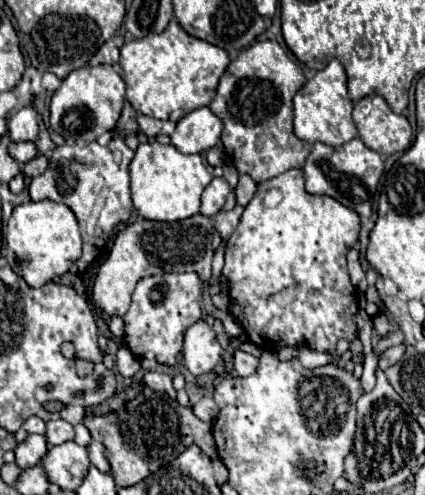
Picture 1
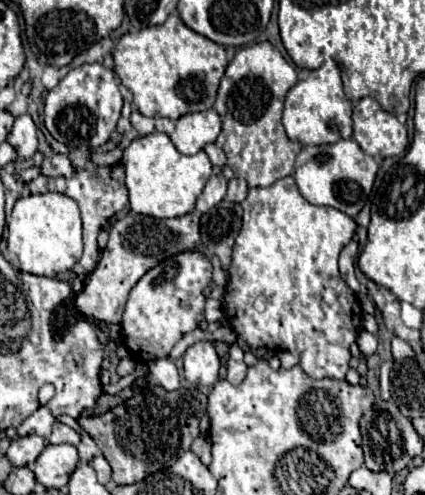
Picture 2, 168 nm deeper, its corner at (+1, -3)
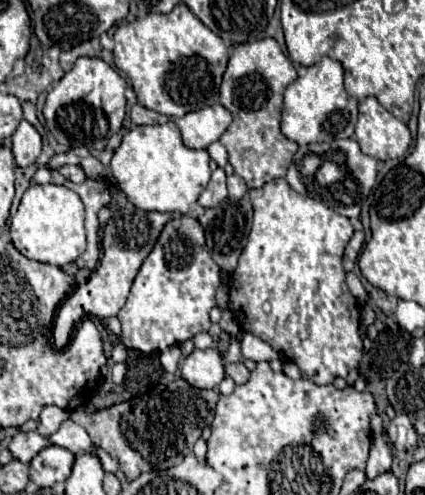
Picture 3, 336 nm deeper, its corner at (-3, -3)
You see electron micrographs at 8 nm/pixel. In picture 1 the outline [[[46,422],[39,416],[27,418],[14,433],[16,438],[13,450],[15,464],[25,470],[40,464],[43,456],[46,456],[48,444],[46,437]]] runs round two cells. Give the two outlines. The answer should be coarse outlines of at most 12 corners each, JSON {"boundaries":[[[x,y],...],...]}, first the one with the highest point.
{"boundaries":[[[39,416],[27,418],[14,433],[15,443],[30,434],[46,433],[46,422]],[[30,434],[15,443],[15,464],[25,470],[46,456],[45,435]]]}

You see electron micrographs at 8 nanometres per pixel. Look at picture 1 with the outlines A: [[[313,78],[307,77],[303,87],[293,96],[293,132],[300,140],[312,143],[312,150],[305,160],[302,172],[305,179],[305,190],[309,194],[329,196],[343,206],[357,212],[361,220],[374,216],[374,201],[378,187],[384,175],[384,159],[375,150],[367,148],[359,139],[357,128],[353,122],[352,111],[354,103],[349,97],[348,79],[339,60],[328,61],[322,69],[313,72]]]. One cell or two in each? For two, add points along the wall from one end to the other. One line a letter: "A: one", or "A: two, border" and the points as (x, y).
A: two, border (357, 137), (353, 137), (339, 145), (329, 145), (320, 141), (312, 143)

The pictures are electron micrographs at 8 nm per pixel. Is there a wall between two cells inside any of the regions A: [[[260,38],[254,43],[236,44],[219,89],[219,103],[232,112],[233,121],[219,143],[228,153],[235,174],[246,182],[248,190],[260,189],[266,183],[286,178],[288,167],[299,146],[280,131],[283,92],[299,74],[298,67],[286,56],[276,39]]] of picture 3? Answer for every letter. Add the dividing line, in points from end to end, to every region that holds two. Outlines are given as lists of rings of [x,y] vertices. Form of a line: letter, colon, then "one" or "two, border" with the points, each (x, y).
A: one

